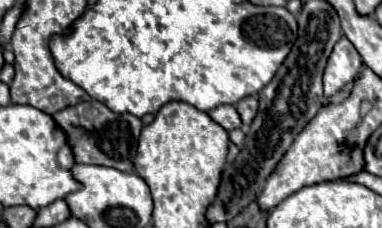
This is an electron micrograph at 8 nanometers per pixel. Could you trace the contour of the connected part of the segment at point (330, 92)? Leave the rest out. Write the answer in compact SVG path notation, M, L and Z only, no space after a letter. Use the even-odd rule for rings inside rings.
M342 37L336 43L324 71L324 97L326 99L334 97L348 81L356 79L360 69L362 69L362 59L358 51L352 47L352 43L346 37Z

